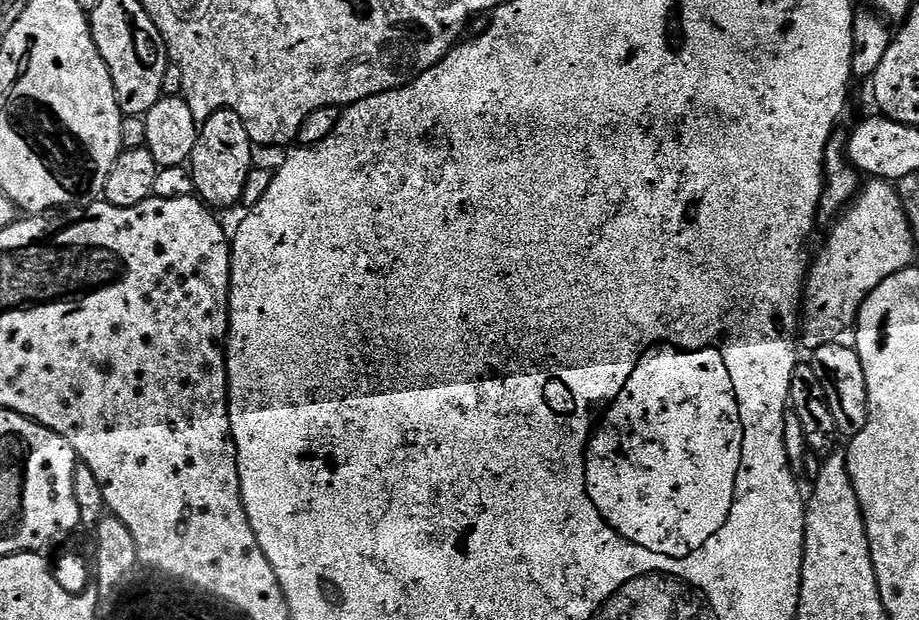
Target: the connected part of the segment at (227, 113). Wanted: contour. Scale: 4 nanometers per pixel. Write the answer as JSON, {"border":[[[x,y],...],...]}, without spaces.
{"border":[[[223,108],[210,114],[210,118],[199,125],[190,161],[195,195],[213,210],[239,205],[244,199],[246,178],[254,167],[252,151],[254,145],[250,134],[234,110]]]}

